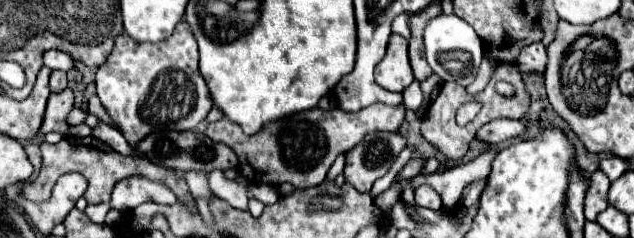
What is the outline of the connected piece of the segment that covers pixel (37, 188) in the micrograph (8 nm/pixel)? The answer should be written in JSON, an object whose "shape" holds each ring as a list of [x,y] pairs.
{"shape":[[[66,136],[62,138],[58,144],[46,144],[42,142],[40,144],[40,150],[42,150],[42,170],[38,174],[38,178],[30,184],[24,186],[22,194],[32,200],[32,202],[46,202],[51,197],[52,188],[56,184],[56,180],[62,176],[62,174],[68,174],[68,172],[80,172],[86,180],[88,180],[88,190],[86,190],[86,200],[88,204],[100,204],[100,202],[108,202],[110,200],[110,194],[112,194],[112,188],[118,180],[122,178],[128,178],[128,176],[146,176],[150,180],[162,180],[166,186],[170,186],[174,190],[174,194],[178,196],[180,202],[184,204],[194,204],[194,198],[190,196],[188,192],[188,186],[184,180],[176,180],[174,176],[174,170],[168,170],[168,168],[162,168],[162,166],[156,166],[156,164],[150,164],[150,160],[146,158],[130,158],[130,156],[122,156],[118,154],[116,150],[112,150],[108,144],[100,142],[98,138],[94,136],[88,136],[88,138],[74,138],[74,136]]]}

